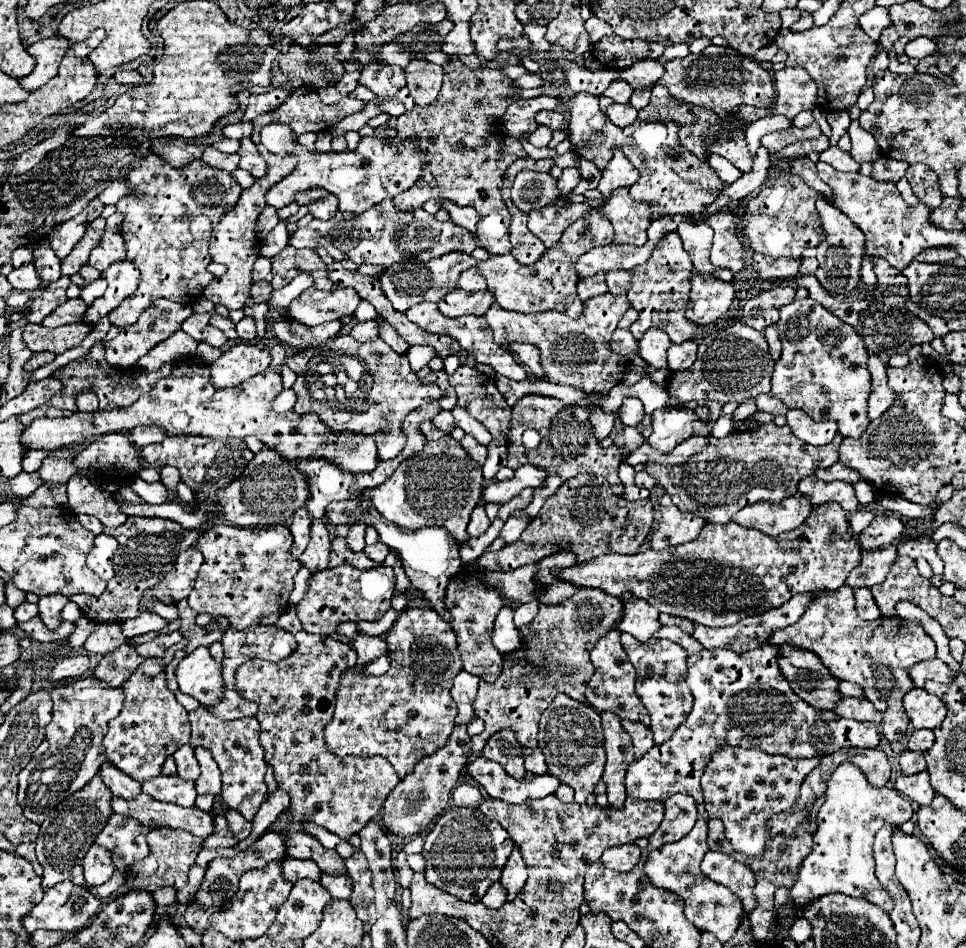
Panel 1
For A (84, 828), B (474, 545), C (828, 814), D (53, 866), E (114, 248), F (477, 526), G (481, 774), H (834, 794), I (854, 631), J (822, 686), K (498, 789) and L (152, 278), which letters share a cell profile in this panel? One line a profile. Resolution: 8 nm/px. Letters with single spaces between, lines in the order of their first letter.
A D
B
C H
E
F
G K
I
J
L

